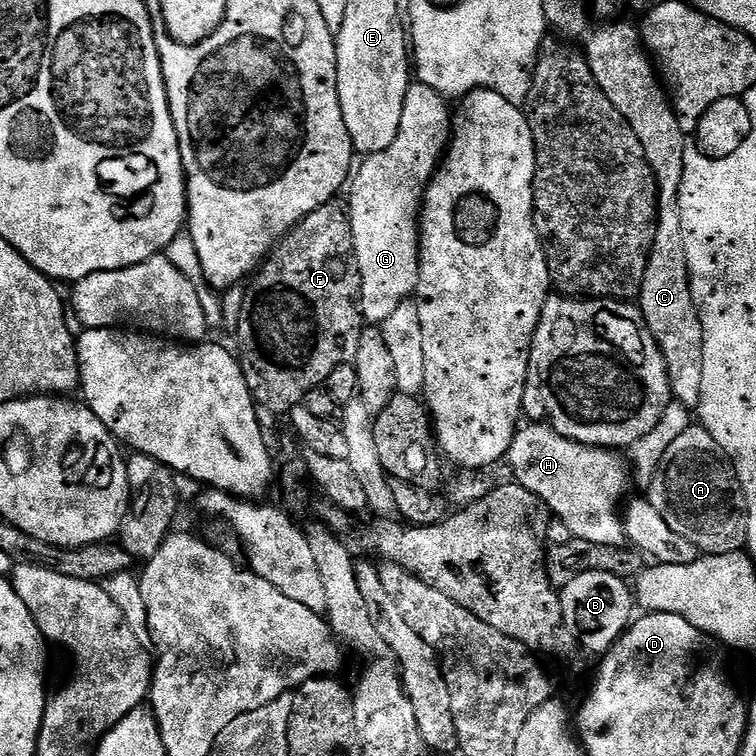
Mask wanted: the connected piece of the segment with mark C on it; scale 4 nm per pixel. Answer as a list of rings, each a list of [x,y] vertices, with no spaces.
[[[600,22],[596,29],[585,38],[582,51],[587,60],[598,86],[614,102],[618,114],[630,122],[634,134],[638,134],[638,142],[642,142],[642,150],[646,150],[646,159],[656,175],[656,190],[660,194],[660,207],[656,221],[656,233],[652,249],[648,255],[648,265],[644,274],[644,281],[640,287],[638,307],[646,318],[646,326],[650,334],[658,342],[662,350],[662,358],[666,362],[666,370],[670,378],[670,386],[675,403],[684,404],[689,410],[695,409],[702,398],[702,322],[698,318],[698,310],[694,306],[694,298],[688,281],[688,267],[686,266],[686,250],[682,242],[682,218],[680,217],[680,187],[682,186],[682,170],[684,169],[684,149],[686,147],[685,129],[681,128],[680,120],[676,117],[675,107],[666,95],[665,85],[650,59],[642,43],[642,32],[632,24],[616,24],[620,22]]]

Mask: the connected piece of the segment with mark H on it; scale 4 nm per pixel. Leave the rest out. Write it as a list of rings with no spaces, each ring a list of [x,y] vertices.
[[[528,422],[512,439],[506,464],[516,475],[515,483],[539,498],[553,517],[566,522],[577,541],[620,546],[626,540],[620,511],[628,480],[630,484],[629,465],[620,456],[610,448],[591,448],[568,440],[543,422]]]

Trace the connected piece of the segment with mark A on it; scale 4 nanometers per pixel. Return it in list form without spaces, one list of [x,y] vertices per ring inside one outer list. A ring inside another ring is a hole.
[[[693,426],[681,434],[666,449],[666,455],[658,466],[658,474],[646,490],[646,499],[665,518],[671,530],[692,542],[700,554],[717,556],[741,551],[748,542],[748,509],[744,507],[744,491],[736,470],[732,466],[729,453],[725,452],[716,437],[703,426]]]

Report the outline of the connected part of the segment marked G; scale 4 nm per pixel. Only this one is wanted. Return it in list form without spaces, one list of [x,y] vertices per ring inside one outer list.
[[[419,82],[409,83],[398,134],[386,150],[365,155],[364,165],[361,168],[359,165],[351,177],[352,193],[346,199],[346,207],[352,223],[352,245],[360,271],[360,314],[369,325],[383,325],[400,303],[415,293],[416,283],[420,280],[420,214],[428,183],[435,176],[448,147],[452,130],[448,104],[449,101],[430,86]]]

